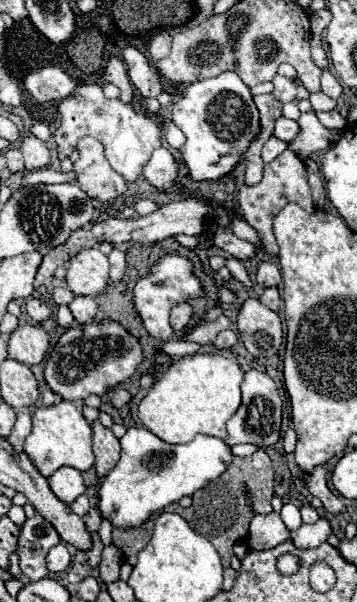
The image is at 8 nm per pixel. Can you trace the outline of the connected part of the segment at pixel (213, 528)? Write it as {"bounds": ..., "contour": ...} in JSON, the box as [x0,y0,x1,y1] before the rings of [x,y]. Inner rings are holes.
{"bounds":[165,449,275,567],"contour":[[[259,449],[249,457],[233,457],[233,463],[227,467],[227,471],[221,477],[217,477],[215,481],[207,483],[205,487],[201,487],[199,491],[193,493],[191,507],[183,509],[177,503],[173,503],[173,505],[167,505],[165,511],[181,515],[189,523],[189,527],[193,527],[193,531],[197,531],[197,535],[207,537],[213,543],[213,547],[217,549],[217,553],[221,555],[223,567],[229,567],[229,559],[233,557],[233,543],[245,539],[253,515],[273,511],[273,507],[271,507],[273,487],[275,487],[275,471],[273,471],[271,459],[263,449]],[[247,487],[253,495],[253,511],[245,503]]]}

